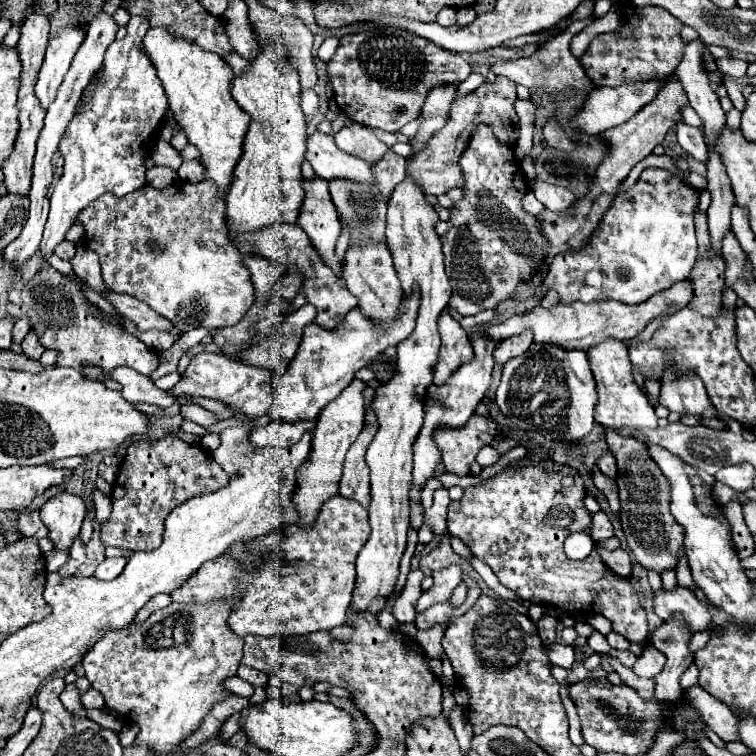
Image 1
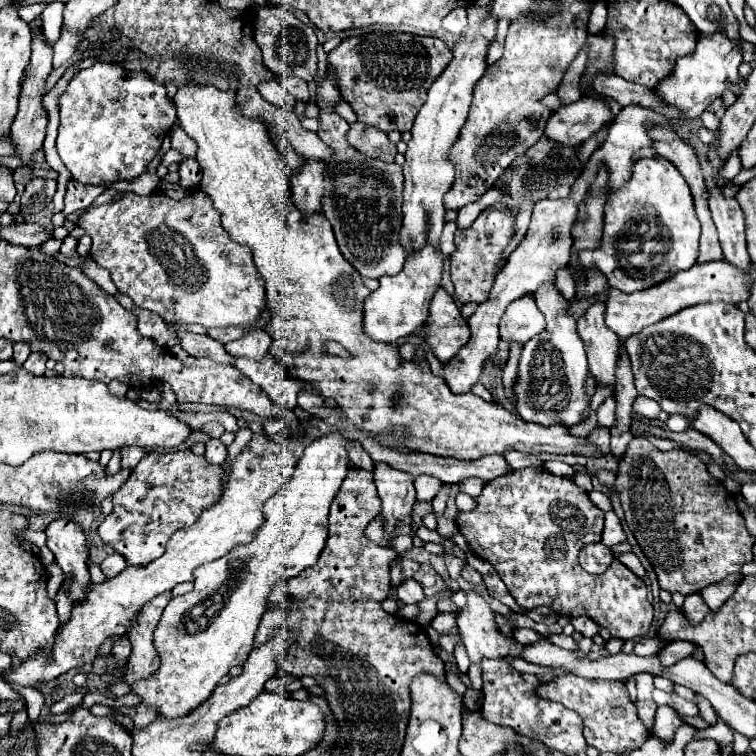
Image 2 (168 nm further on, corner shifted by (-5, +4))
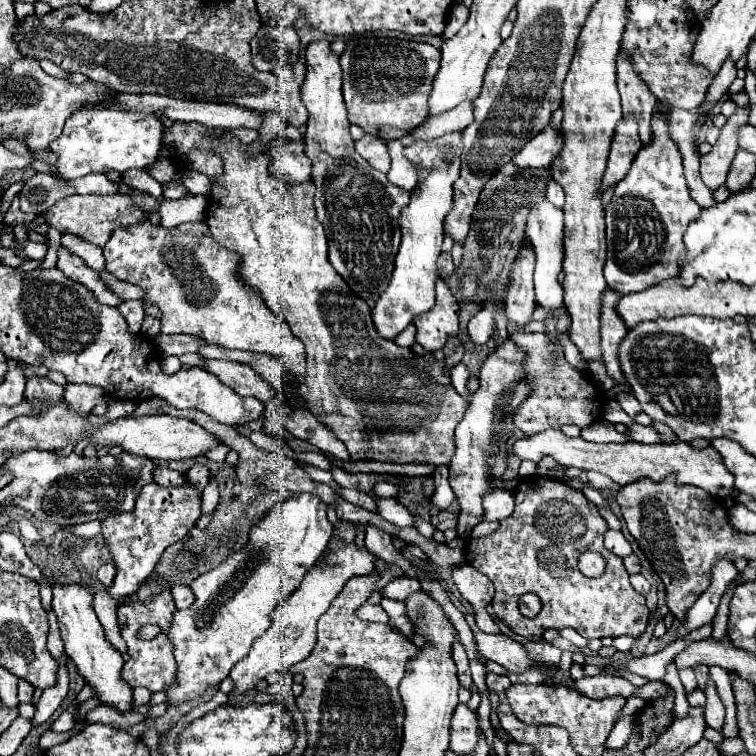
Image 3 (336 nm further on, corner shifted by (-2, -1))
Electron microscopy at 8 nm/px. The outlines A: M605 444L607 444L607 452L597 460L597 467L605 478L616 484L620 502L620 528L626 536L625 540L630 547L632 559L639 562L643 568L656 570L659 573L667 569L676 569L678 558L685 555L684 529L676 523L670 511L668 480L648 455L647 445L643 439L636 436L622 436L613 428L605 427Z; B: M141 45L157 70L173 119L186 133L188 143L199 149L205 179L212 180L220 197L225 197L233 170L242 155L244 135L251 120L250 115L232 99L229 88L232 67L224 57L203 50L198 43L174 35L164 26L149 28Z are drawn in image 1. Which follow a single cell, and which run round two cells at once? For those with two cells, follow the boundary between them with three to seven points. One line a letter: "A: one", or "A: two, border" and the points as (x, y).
A: two, border (607, 451), (612, 454), (615, 460), (617, 471), (616, 483)
B: one

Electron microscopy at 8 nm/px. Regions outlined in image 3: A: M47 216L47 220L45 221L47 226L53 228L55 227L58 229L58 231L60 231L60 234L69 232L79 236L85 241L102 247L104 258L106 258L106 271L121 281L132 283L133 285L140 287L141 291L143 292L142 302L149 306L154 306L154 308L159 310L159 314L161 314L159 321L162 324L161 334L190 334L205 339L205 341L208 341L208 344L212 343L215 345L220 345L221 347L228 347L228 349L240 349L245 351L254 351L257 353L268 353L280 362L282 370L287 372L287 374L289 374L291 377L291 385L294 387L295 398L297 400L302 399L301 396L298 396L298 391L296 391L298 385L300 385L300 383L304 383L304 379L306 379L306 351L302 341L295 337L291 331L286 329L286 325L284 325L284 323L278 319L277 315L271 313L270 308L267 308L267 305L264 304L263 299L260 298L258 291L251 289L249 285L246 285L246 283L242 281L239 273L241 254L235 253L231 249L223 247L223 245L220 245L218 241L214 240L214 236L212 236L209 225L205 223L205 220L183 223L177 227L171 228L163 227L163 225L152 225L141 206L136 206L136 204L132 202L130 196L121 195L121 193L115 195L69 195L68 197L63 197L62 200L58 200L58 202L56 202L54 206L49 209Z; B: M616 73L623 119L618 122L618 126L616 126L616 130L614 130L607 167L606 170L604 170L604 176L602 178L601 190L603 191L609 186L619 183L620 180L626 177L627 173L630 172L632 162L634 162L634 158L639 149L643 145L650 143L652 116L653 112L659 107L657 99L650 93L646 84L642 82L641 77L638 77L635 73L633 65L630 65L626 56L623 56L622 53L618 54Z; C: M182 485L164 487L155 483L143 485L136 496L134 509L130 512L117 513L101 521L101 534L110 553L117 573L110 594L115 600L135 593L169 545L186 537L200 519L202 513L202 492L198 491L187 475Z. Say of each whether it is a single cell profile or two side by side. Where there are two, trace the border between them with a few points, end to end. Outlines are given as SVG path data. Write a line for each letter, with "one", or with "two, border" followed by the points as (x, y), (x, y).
A: two, border (147, 218), (137, 223), (119, 225), (109, 235), (102, 247)
B: two, border (623, 117), (631, 116), (636, 122), (638, 136), (643, 144)
C: one

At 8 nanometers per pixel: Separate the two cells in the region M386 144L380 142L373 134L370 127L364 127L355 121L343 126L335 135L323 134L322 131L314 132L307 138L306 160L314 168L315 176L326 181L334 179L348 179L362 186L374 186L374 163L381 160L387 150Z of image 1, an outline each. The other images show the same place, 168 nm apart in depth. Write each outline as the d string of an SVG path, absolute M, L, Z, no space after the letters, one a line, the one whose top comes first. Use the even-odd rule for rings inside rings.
M355 121L343 126L333 137L337 148L367 160L373 165L381 160L389 149L386 144L376 138L370 127L364 127Z
M316 131L308 136L306 160L314 168L315 176L326 181L348 179L362 186L374 186L373 164L337 148L333 135Z

